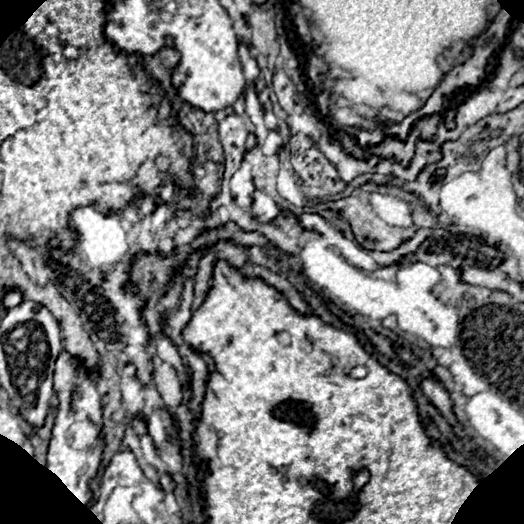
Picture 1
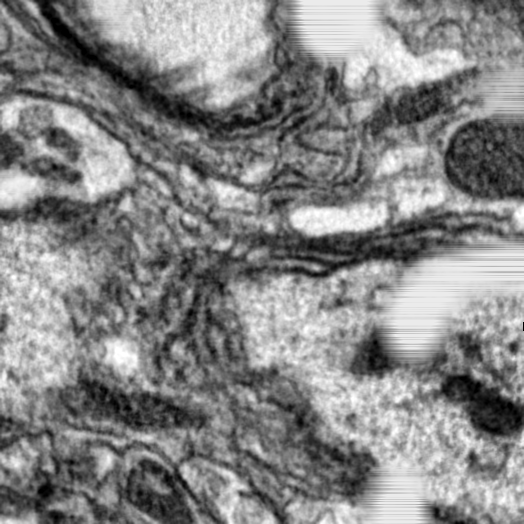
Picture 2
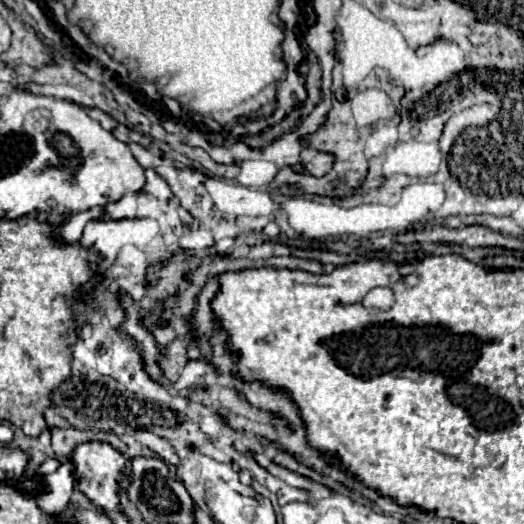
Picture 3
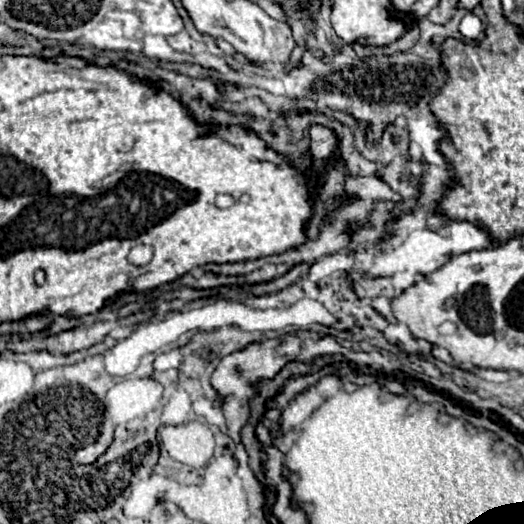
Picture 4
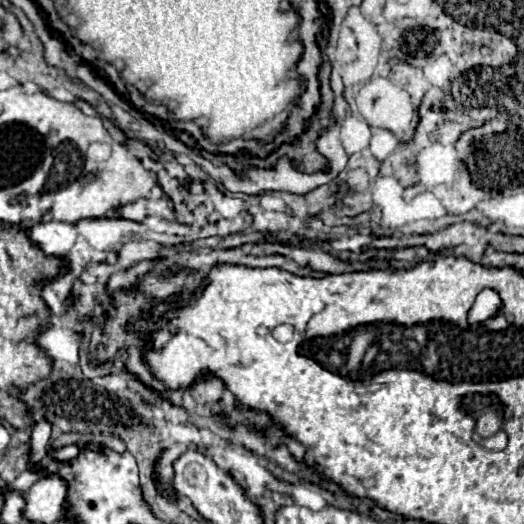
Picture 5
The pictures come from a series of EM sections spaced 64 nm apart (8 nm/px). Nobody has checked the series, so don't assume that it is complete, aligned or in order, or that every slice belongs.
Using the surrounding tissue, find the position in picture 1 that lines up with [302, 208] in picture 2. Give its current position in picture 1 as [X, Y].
[328, 250]

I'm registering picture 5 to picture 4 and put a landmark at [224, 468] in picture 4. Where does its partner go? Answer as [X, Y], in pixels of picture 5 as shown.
[351, 72]

